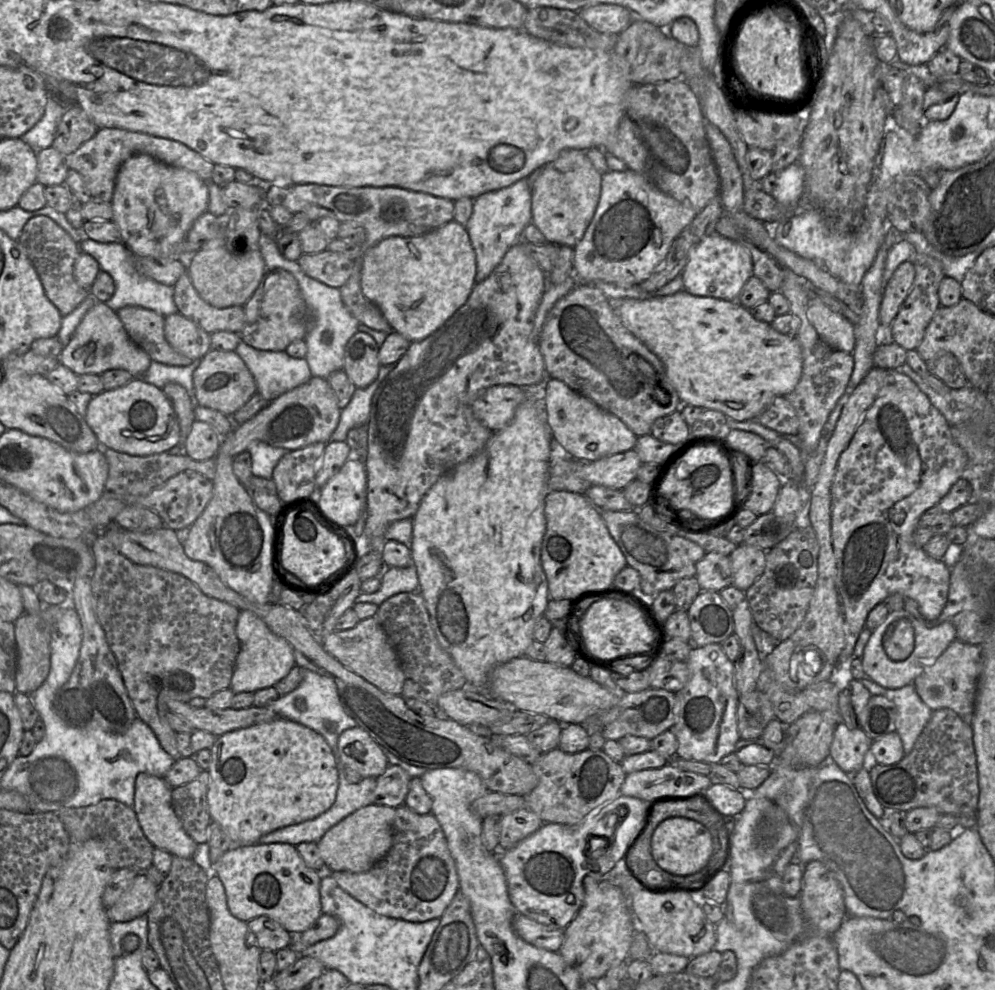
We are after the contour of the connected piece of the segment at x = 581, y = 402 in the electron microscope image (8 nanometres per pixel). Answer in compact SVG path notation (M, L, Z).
M547 378L544 383L544 404L552 437L578 461L594 461L635 447L638 436L617 416L604 410L563 381Z

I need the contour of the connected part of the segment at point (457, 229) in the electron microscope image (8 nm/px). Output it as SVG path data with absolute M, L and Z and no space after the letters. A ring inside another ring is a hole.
M455 220L425 234L412 237L390 236L384 238L374 246L365 250L358 262L360 262L361 289L364 296L379 308L392 330L398 332L410 342L423 340L440 328L467 301L474 285L476 284L476 254L465 226Z

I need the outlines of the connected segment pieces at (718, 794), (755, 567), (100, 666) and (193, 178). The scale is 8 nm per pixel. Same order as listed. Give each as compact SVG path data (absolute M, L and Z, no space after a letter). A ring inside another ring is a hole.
M712 783L698 797L707 800L715 811L724 816L738 816L745 807L746 791L724 784Z
M739 544L729 555L732 585L746 591L763 573L766 566L766 552L759 547Z
M91 577L75 579L72 600L73 607L80 618L83 638L80 655L70 678L55 694L54 712L66 725L80 731L102 730L123 734L137 716L124 686L116 658L109 648L104 630L96 616Z
M136 154L125 160L117 173L113 197L111 200L113 218L111 221L117 226L120 232L120 242L122 242L136 257L151 257L154 259L180 259L184 260L187 257L182 257L182 243L186 239L189 230L191 229L195 220L205 213L208 209L209 197L208 186L196 173L165 164L147 154Z

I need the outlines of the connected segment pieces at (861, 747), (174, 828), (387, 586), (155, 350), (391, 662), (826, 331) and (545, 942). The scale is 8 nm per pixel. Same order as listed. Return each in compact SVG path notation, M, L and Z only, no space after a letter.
M841 721L835 727L830 758L851 776L863 767L870 770L877 763L870 754L872 742L862 728L851 728Z
M139 773L135 779L133 809L140 827L154 848L160 848L182 858L193 858L198 844L187 834L172 804L173 788L164 777Z
M415 564L408 567L387 567L387 572L382 576L380 589L375 593L361 593L355 603L373 603L380 606L398 593L417 592L419 588Z
M125 306L116 311L129 338L142 350L144 350L152 361L172 366L188 366L194 360L175 351L167 342L164 334L165 317L158 313L137 306Z
M370 617L352 629L334 631L320 640L323 648L343 666L370 682L382 692L399 696L402 693L405 675L398 655L377 617Z
M809 300L807 316L819 337L829 346L847 353L852 353L854 351L855 327L847 318L832 311L820 300Z
M515 913L512 919L515 933L527 943L538 948L558 952L564 939L564 929L554 929Z

